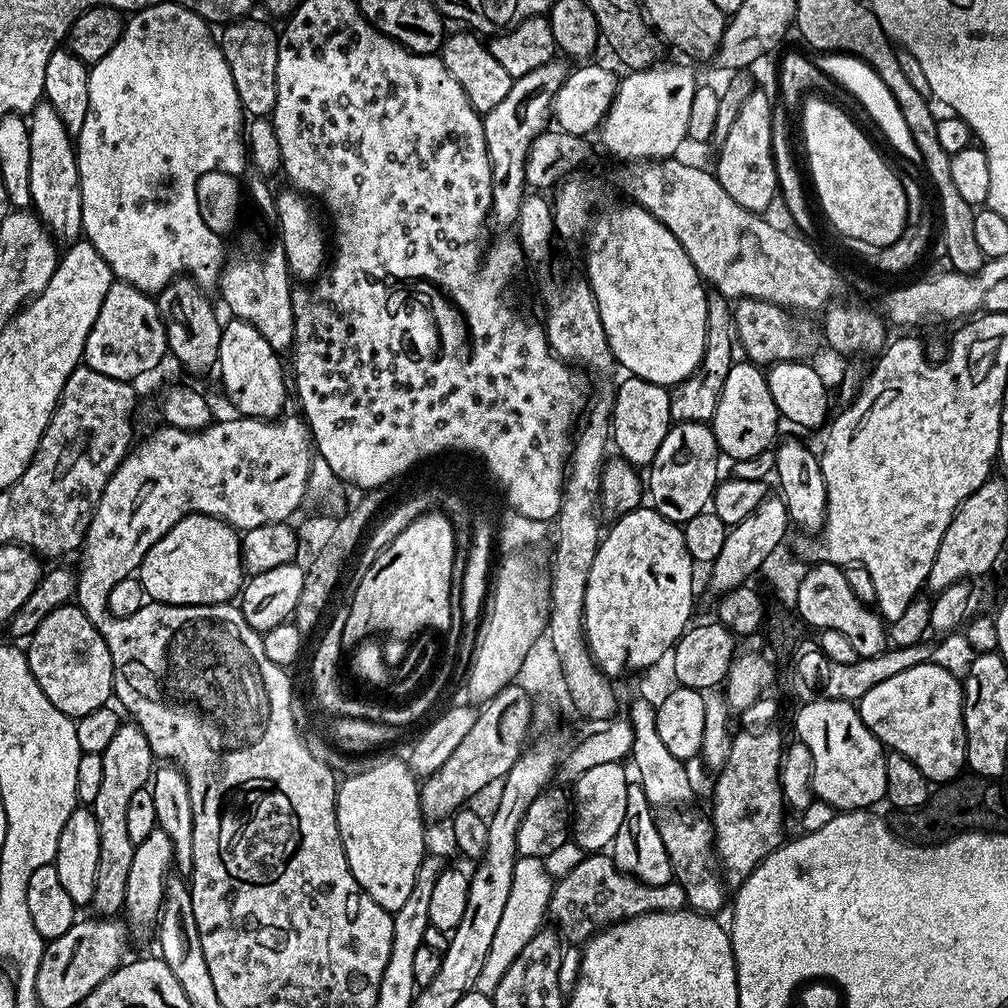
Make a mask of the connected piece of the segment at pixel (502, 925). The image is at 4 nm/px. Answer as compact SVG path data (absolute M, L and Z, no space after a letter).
M539 856L517 857L514 866L514 877L511 879L510 895L506 898L505 909L502 910L501 921L494 930L493 941L490 942L489 953L475 982L474 990L484 996L491 996L510 964L518 958L527 942L544 926L549 900L555 888L553 877L547 872L545 861Z

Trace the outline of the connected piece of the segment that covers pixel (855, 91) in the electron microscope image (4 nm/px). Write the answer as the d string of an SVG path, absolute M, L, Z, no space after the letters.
M843 52L819 53L814 61L819 70L829 77L837 87L842 86L864 107L869 118L898 155L916 166L916 168L923 165L922 152L918 149L918 144L914 142L914 138L911 137L910 126L907 125L906 118L903 117L902 110L899 109L898 102L894 99L894 94L886 86L886 82L883 82L882 78L874 73L873 68L868 63L864 63L858 57L846 55Z

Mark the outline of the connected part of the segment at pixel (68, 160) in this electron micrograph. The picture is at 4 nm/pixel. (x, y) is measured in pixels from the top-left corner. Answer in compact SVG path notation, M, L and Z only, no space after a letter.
M46 102L34 106L27 117L30 134L30 198L40 221L48 227L57 241L75 242L81 239L82 190L76 161L73 133L66 130L58 110Z

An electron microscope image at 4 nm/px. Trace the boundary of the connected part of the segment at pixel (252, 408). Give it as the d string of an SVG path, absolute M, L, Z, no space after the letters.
M235 318L229 321L222 327L222 342L218 346L218 373L224 383L224 392L239 415L259 420L277 419L285 411L288 396L290 400L290 388L284 385L284 368L280 365L281 353L275 352L250 322Z

